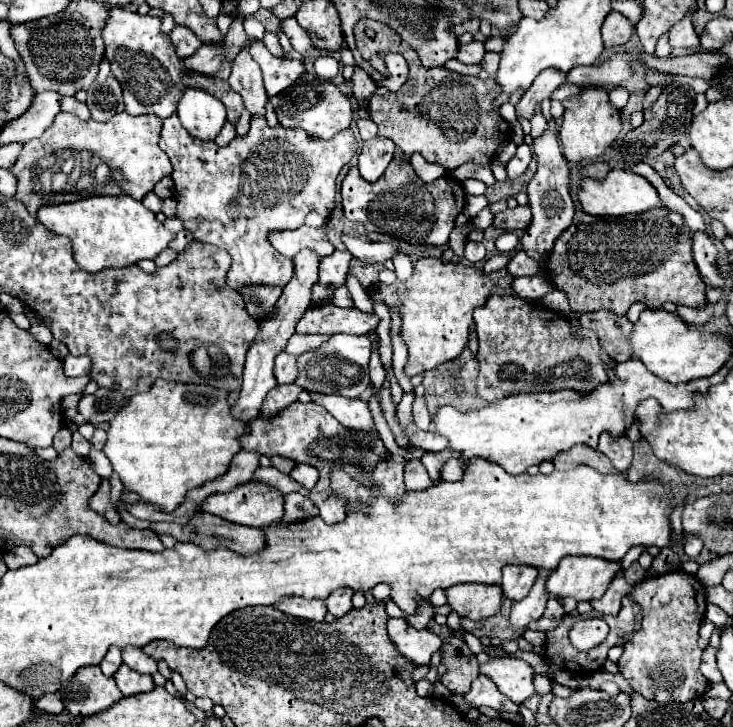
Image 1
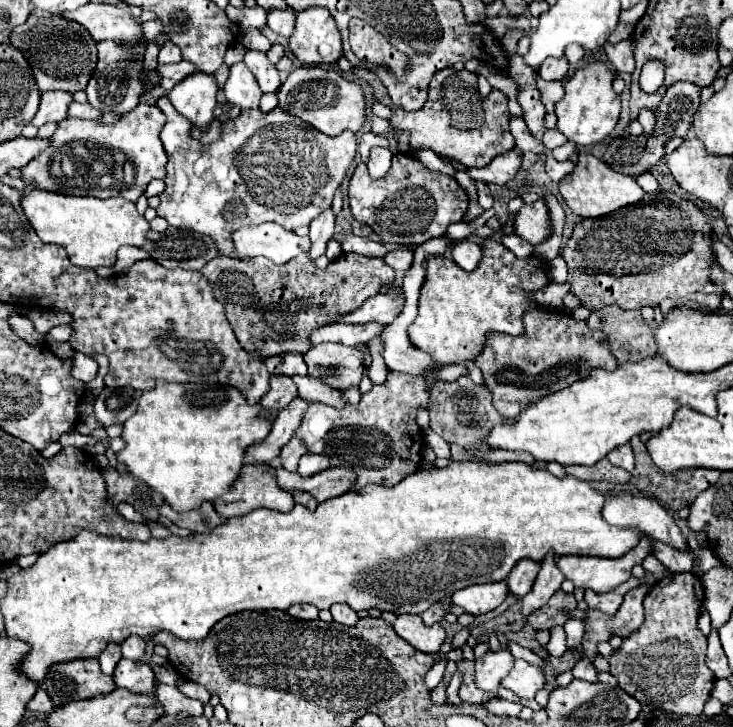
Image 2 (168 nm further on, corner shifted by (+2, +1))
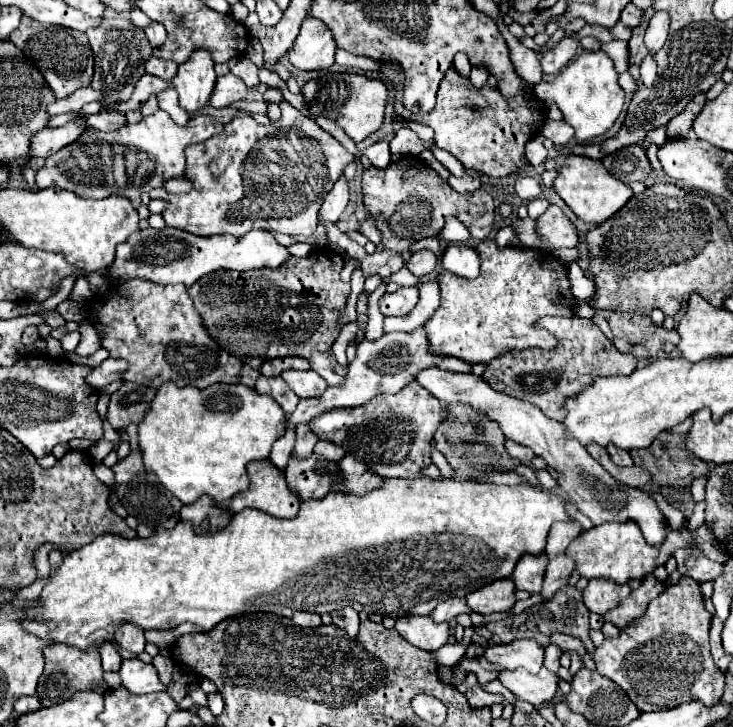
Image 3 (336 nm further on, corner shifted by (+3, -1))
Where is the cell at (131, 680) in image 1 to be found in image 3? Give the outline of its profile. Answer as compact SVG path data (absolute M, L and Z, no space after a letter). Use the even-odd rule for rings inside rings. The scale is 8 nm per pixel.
M127 659L123 661L121 669L121 685L125 689L129 689L135 695L145 695L145 693L157 693L157 691L165 691L167 687L161 683L157 669L149 663L143 663L139 659Z

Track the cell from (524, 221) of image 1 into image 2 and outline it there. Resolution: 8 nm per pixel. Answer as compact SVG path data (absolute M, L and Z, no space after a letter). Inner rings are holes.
M542 199L524 205L516 215L514 215L514 233L524 237L530 245L538 245L548 237L548 209Z

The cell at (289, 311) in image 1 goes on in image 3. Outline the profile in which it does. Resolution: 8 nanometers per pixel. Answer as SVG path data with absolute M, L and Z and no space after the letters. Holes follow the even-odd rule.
M341 175L335 181L333 189L325 195L325 201L321 205L323 219L335 223L339 219L339 215L343 213L343 209L347 207L347 203L349 203L349 181L345 179L345 175Z

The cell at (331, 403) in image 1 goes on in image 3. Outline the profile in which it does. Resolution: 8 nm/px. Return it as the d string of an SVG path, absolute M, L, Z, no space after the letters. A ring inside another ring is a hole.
M287 369L281 373L281 377L293 389L293 393L299 397L319 397L327 389L327 381L311 369L309 371Z

